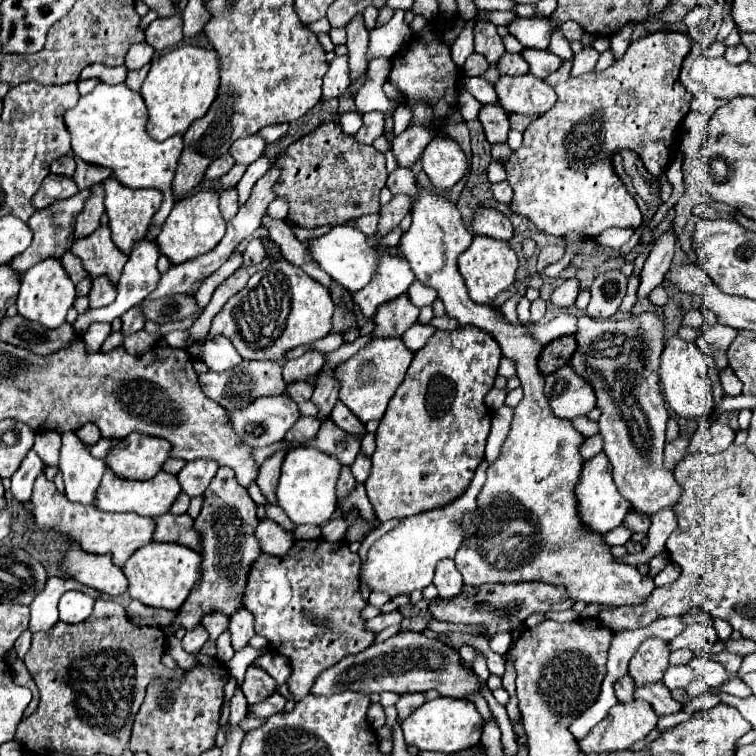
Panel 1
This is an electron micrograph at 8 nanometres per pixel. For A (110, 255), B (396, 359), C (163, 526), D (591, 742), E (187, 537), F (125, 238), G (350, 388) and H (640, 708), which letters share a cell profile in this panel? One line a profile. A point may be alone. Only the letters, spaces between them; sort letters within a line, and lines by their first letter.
A
B G
C E
D H
F

